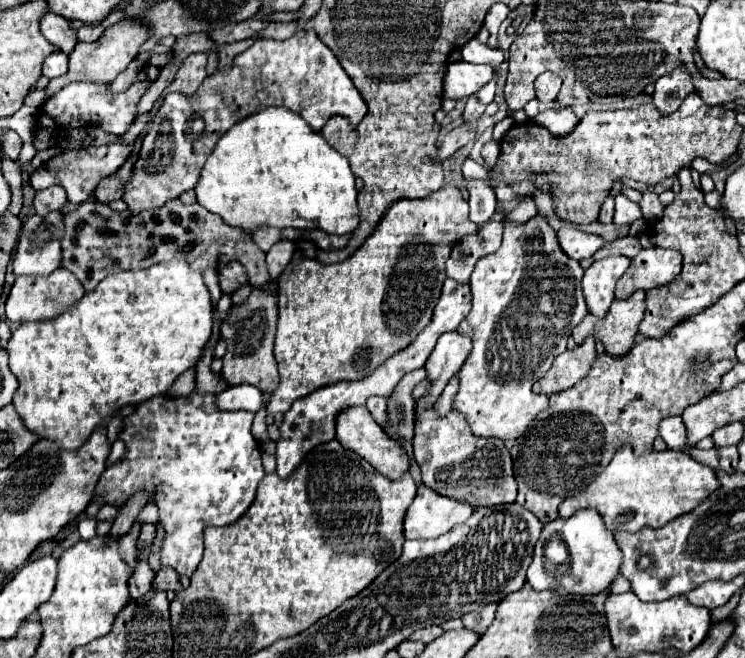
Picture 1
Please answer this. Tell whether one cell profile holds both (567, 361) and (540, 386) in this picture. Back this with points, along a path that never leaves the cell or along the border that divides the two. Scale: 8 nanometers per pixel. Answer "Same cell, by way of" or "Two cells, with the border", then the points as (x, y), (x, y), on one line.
Same cell, by way of (552, 372)

